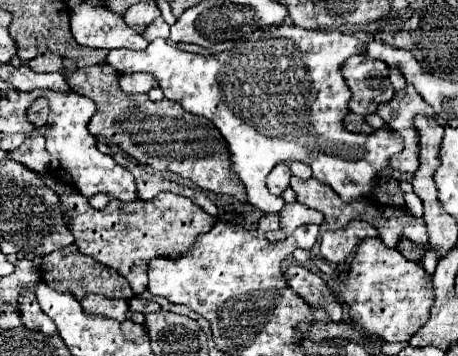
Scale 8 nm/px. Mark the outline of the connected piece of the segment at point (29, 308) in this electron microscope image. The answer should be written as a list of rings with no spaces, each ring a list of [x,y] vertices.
[[[34,293],[22,295],[22,323],[28,329],[38,329],[38,331],[42,331],[48,337],[58,335],[54,321],[38,307],[38,301],[36,301]]]

